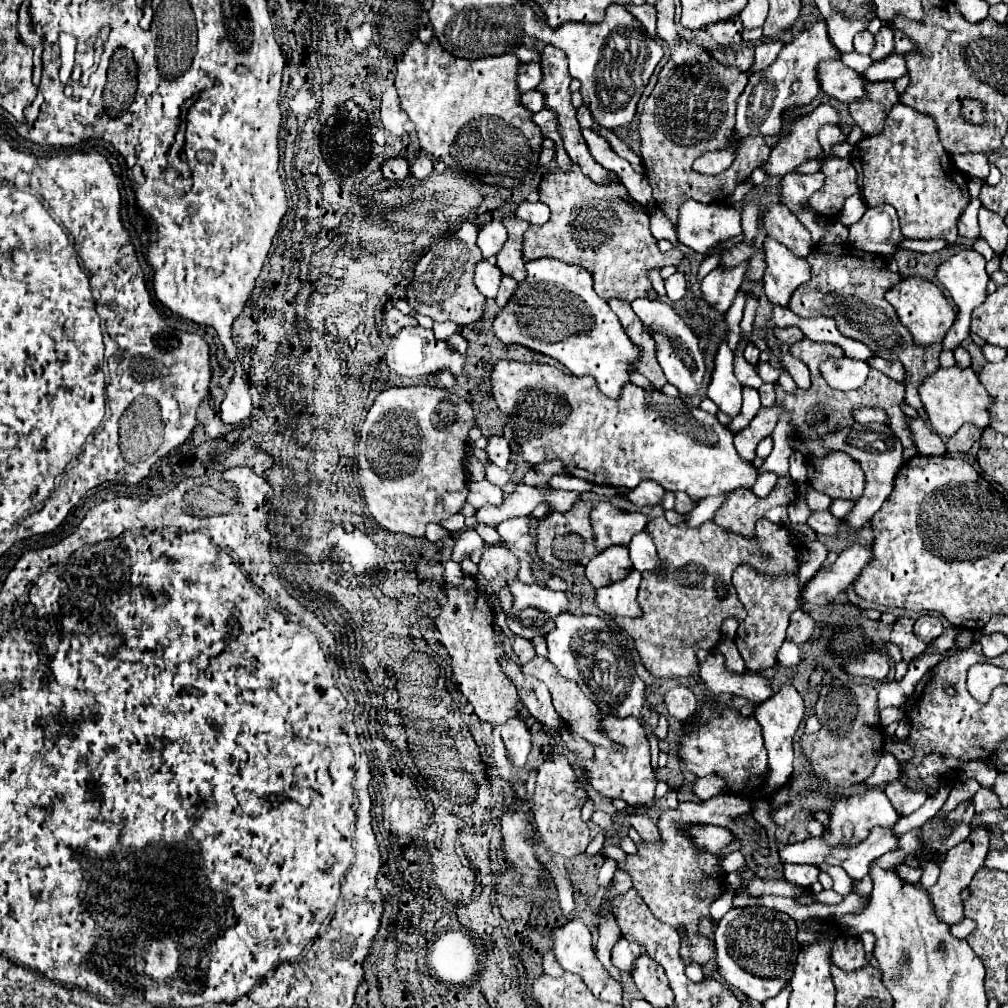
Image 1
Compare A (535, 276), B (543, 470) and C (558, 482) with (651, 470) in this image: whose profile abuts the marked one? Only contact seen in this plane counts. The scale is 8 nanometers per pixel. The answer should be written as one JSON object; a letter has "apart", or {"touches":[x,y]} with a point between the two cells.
{"A":{"touches":[599,388]},"B":{"touches":[551,460]},"C":{"touches":[580,478]}}

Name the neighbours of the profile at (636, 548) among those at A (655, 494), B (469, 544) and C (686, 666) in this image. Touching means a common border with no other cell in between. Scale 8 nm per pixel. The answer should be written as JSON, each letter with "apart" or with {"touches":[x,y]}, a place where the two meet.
{"A":"apart","B":"apart","C":{"touches":[656,549]}}

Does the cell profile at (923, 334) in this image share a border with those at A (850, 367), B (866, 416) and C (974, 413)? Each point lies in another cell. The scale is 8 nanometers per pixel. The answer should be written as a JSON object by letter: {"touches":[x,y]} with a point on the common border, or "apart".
{"A":"apart","B":"apart","C":"apart"}

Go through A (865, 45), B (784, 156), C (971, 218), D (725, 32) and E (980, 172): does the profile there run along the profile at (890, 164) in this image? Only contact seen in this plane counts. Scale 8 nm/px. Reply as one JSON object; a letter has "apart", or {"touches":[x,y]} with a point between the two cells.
{"A":"apart","B":"apart","C":{"touches":[959,216]},"D":"apart","E":{"touches":[952,161]}}

